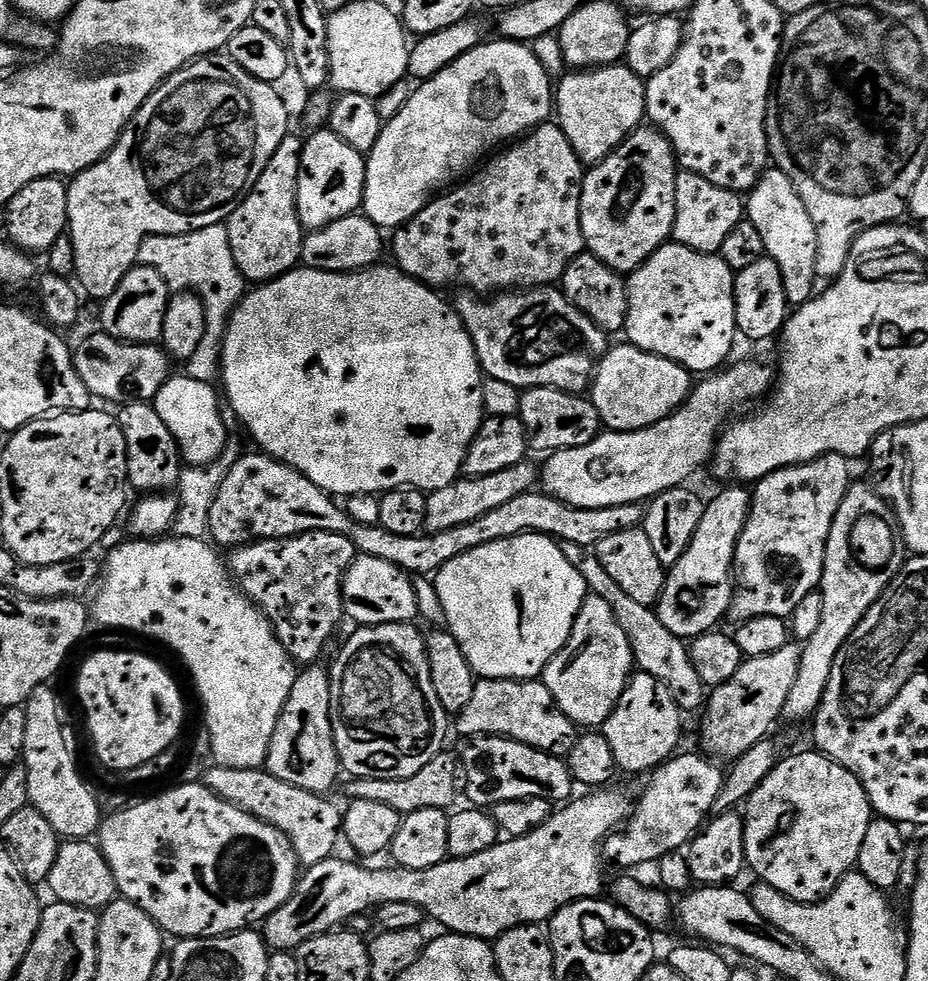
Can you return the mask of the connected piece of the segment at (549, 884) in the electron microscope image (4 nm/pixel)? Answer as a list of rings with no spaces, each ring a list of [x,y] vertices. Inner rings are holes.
[[[616,787],[589,791],[589,796],[584,796],[581,800],[573,799],[557,807],[548,821],[530,834],[501,839],[481,853],[449,858],[426,870],[410,870],[399,866],[368,870],[359,863],[351,864],[339,856],[328,857],[305,869],[297,879],[295,890],[287,903],[264,921],[262,935],[265,944],[273,951],[295,951],[302,942],[333,931],[343,925],[340,923],[354,919],[359,912],[371,913],[390,902],[414,902],[414,906],[423,910],[429,921],[437,920],[444,927],[441,929],[457,936],[476,936],[479,940],[489,942],[495,941],[497,936],[519,924],[543,925],[551,921],[558,909],[575,900],[591,900],[601,895],[604,872],[600,869],[600,860],[602,861],[604,842],[627,821],[634,807],[633,797],[628,797],[622,789]]]

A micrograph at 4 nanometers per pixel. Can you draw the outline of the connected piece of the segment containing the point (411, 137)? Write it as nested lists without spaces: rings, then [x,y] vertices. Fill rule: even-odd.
[[[496,38],[493,44],[480,43],[440,73],[423,81],[410,102],[406,102],[394,119],[381,127],[374,150],[366,156],[363,215],[382,230],[401,228],[418,215],[437,193],[455,185],[465,173],[475,169],[489,155],[487,152],[491,148],[499,149],[541,124],[549,123],[553,112],[554,82],[546,70],[542,70],[542,62],[538,62],[527,43],[503,38]]]

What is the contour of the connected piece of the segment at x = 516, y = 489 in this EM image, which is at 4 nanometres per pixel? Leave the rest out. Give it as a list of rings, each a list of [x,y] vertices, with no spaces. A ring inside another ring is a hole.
[[[531,462],[515,464],[510,470],[498,470],[498,474],[486,474],[471,478],[457,479],[455,484],[428,496],[426,506],[425,529],[429,533],[450,530],[454,526],[462,526],[466,522],[474,522],[474,518],[482,518],[490,510],[498,510],[510,498],[518,498],[518,494],[533,491],[538,484],[538,468]]]

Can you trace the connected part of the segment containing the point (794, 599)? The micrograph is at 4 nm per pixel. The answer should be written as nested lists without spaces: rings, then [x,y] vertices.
[[[831,452],[828,456],[819,456],[817,460],[783,468],[755,481],[750,492],[752,506],[748,509],[746,526],[735,548],[734,587],[728,615],[730,620],[733,619],[733,623],[762,616],[789,619],[806,594],[819,587],[824,572],[830,526],[833,525],[838,506],[841,505],[850,487],[848,464],[850,464],[849,457]]]

